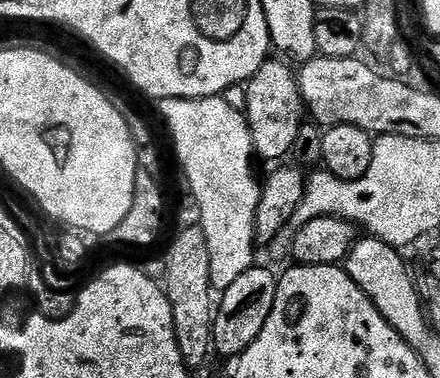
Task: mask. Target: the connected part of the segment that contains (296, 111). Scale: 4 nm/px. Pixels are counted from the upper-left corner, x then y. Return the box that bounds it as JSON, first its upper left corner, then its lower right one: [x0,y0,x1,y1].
[246,61,306,160]

